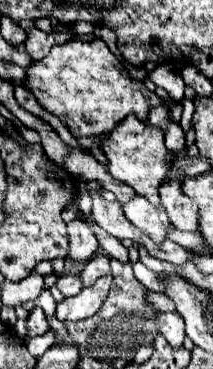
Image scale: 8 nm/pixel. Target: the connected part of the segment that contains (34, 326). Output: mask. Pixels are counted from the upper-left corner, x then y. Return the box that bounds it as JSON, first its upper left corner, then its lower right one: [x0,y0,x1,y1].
[27,308,49,336]

